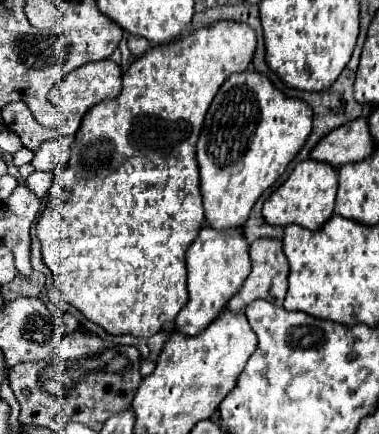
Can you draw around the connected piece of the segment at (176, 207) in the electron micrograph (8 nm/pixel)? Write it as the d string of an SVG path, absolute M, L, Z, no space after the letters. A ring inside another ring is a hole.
M217 20L211 22L209 26L189 30L189 34L181 36L179 40L173 40L169 44L157 44L151 50L147 50L143 56L139 56L123 74L123 90L117 98L113 100L101 100L95 104L83 118L81 128L75 134L73 146L71 146L71 158L67 166L55 170L55 186L59 186L59 194L49 200L49 210L43 210L39 222L37 222L37 238L41 242L41 254L45 266L53 274L53 282L57 290L61 292L61 298L75 306L87 320L99 324L105 328L109 334L133 334L133 336L153 336L159 330L171 326L179 314L179 310L187 304L187 270L185 270L185 252L191 246L191 242L197 238L199 228L205 224L203 216L203 198L201 198L201 188L199 188L199 170L197 170L197 160L195 160L195 146L197 138L201 132L201 122L207 114L207 108L217 94L219 86L229 78L233 72L243 72L255 52L257 38L255 30L237 20Z

